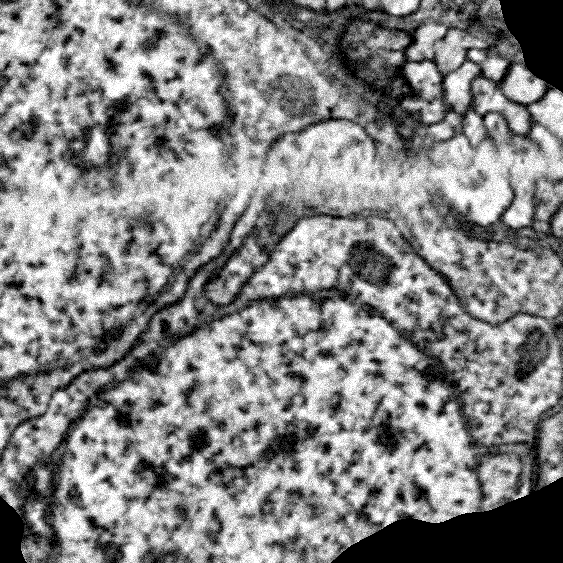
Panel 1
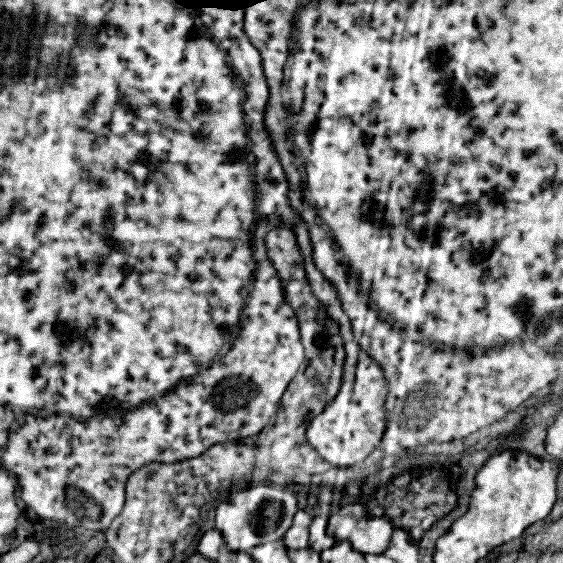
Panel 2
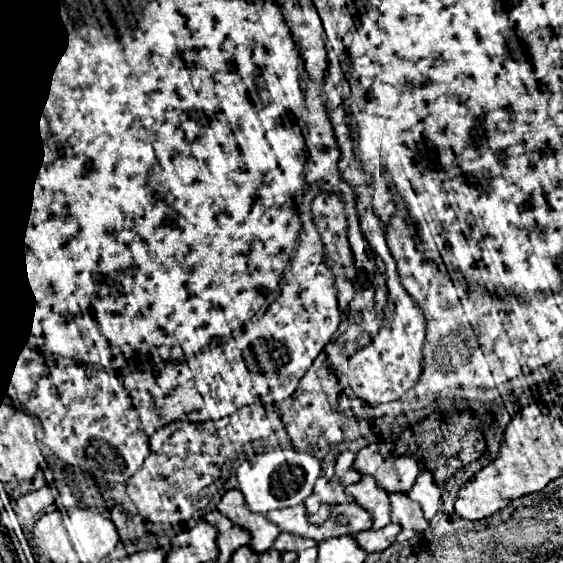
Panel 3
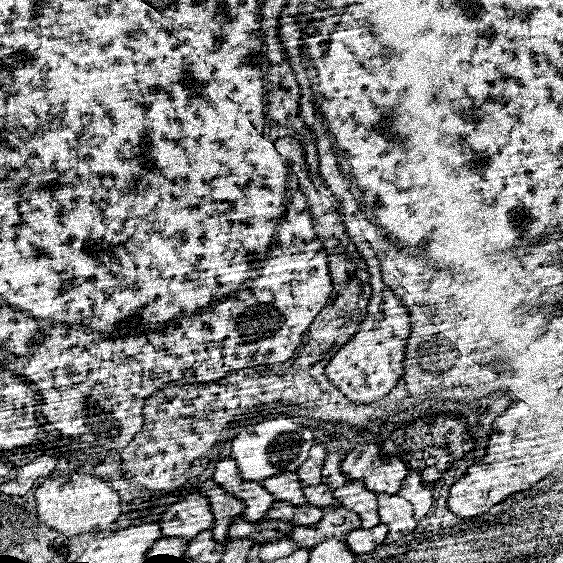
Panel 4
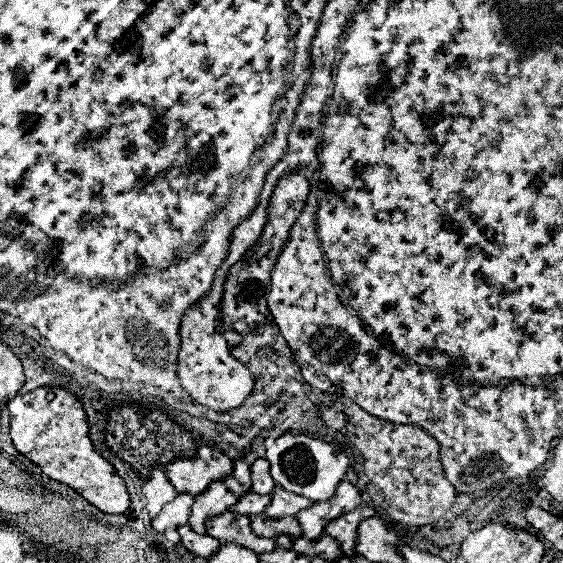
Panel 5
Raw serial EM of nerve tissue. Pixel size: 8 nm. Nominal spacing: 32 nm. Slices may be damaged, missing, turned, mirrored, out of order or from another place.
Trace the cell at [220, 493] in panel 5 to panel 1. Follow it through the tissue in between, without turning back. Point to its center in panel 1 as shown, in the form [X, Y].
[460, 95]

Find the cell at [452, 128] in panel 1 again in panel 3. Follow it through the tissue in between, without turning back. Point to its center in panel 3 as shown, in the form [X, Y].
[345, 475]

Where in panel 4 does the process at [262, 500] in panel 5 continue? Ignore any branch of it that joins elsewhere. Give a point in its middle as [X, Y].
[319, 495]

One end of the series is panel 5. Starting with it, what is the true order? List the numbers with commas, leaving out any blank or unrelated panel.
5, 3, 2, 4, 1

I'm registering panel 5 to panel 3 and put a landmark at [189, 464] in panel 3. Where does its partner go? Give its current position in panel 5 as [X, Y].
[397, 464]

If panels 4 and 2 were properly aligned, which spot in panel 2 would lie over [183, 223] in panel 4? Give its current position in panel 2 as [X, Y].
[150, 300]

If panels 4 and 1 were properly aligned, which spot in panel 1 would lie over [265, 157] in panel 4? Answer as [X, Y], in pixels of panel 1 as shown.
[223, 341]

